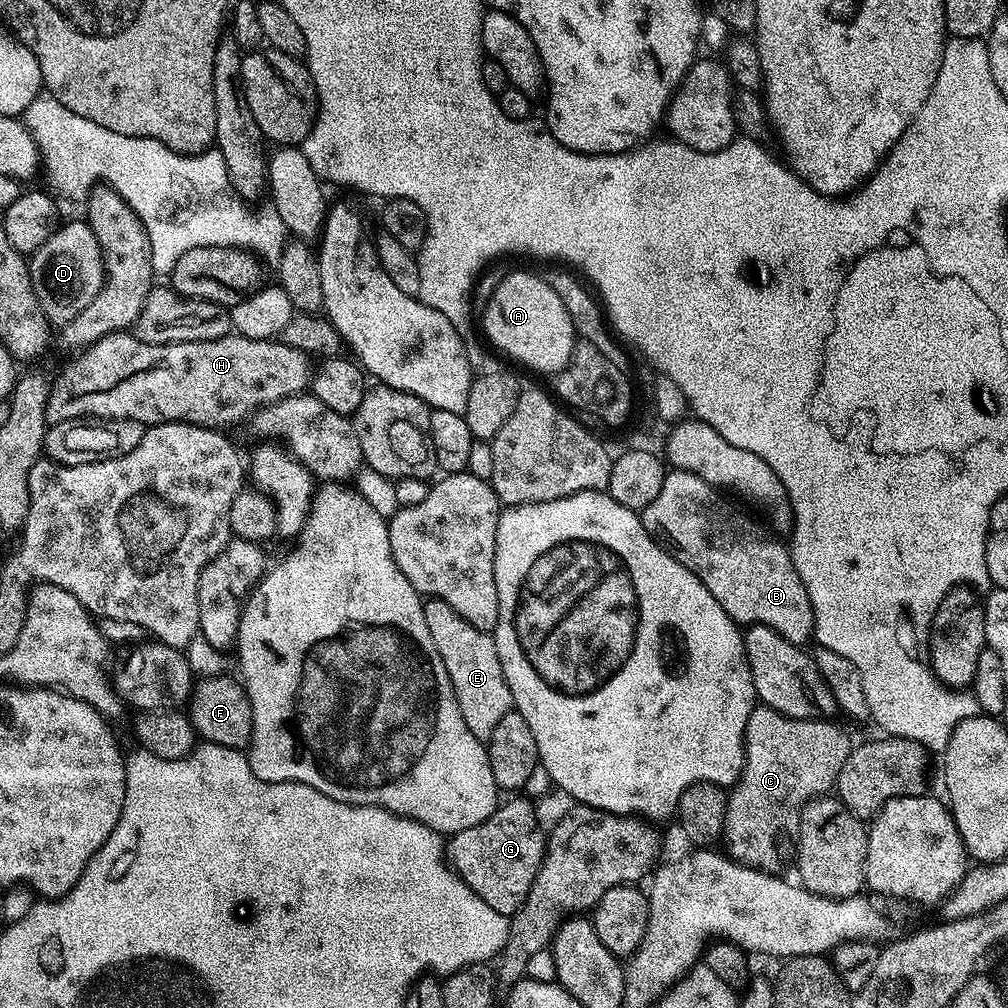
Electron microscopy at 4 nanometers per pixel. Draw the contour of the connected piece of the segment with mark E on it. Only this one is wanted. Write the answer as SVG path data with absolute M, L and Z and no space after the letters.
M435 598L424 600L424 613L434 650L438 650L438 658L442 658L446 674L450 674L450 686L454 686L458 710L462 710L462 718L470 734L486 742L490 734L494 734L502 714L514 708L510 686L506 686L506 678L502 674L502 662L498 662L495 635L470 626L470 622L466 622L466 618L458 615L450 605Z

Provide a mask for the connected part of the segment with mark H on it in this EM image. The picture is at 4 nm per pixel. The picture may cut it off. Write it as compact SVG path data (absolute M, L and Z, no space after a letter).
M122 331L102 338L79 356L51 385L46 417L49 425L79 416L102 416L110 420L137 420L146 426L183 422L224 430L227 424L236 424L270 404L307 393L314 377L314 360L309 353L294 350L279 339L251 340L235 334L206 342L147 344L135 334Z

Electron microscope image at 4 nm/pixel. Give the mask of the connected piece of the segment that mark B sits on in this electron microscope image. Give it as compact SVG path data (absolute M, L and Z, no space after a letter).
M672 470L665 475L662 490L654 502L639 513L639 518L661 548L666 548L675 560L682 562L682 566L689 568L700 579L710 594L714 594L718 606L730 614L734 623L741 626L765 624L770 626L770 630L782 634L786 642L807 645L806 642L814 636L814 606L810 606L810 594L806 593L798 570L794 570L789 545L785 541L783 544L779 535L773 534L767 527L764 529L746 513L739 512L727 498L698 474Z

